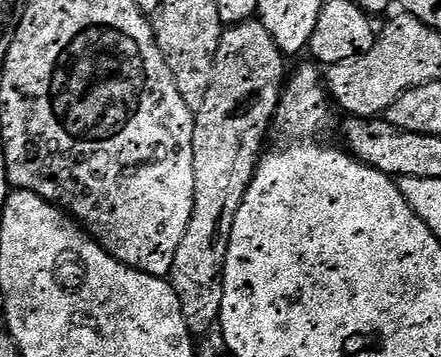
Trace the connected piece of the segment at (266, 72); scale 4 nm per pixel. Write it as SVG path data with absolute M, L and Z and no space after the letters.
M254 17L226 26L221 33L219 49L215 53L215 65L211 77L211 89L207 89L207 101L195 113L195 205L187 233L179 241L179 249L173 258L173 268L167 276L179 297L183 317L187 321L189 334L204 337L214 330L221 317L223 293L225 292L225 258L231 241L231 229L235 225L235 213L243 205L243 197L251 185L257 165L261 161L266 146L265 134L269 126L274 126L277 118L277 106L281 104L281 92L287 83L285 71L286 56L275 45L271 33Z

